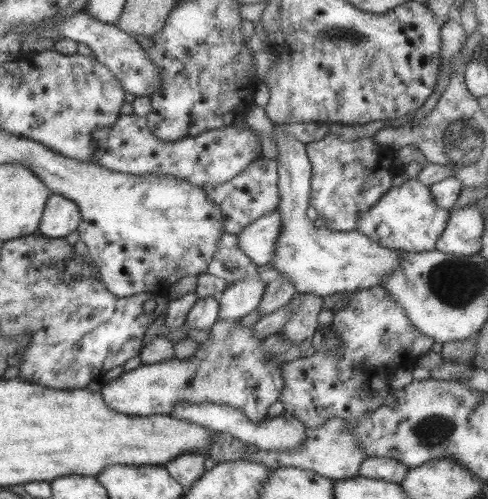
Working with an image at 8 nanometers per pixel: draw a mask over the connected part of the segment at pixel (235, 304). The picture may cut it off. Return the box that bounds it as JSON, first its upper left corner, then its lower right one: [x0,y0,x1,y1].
[217,269,264,321]

